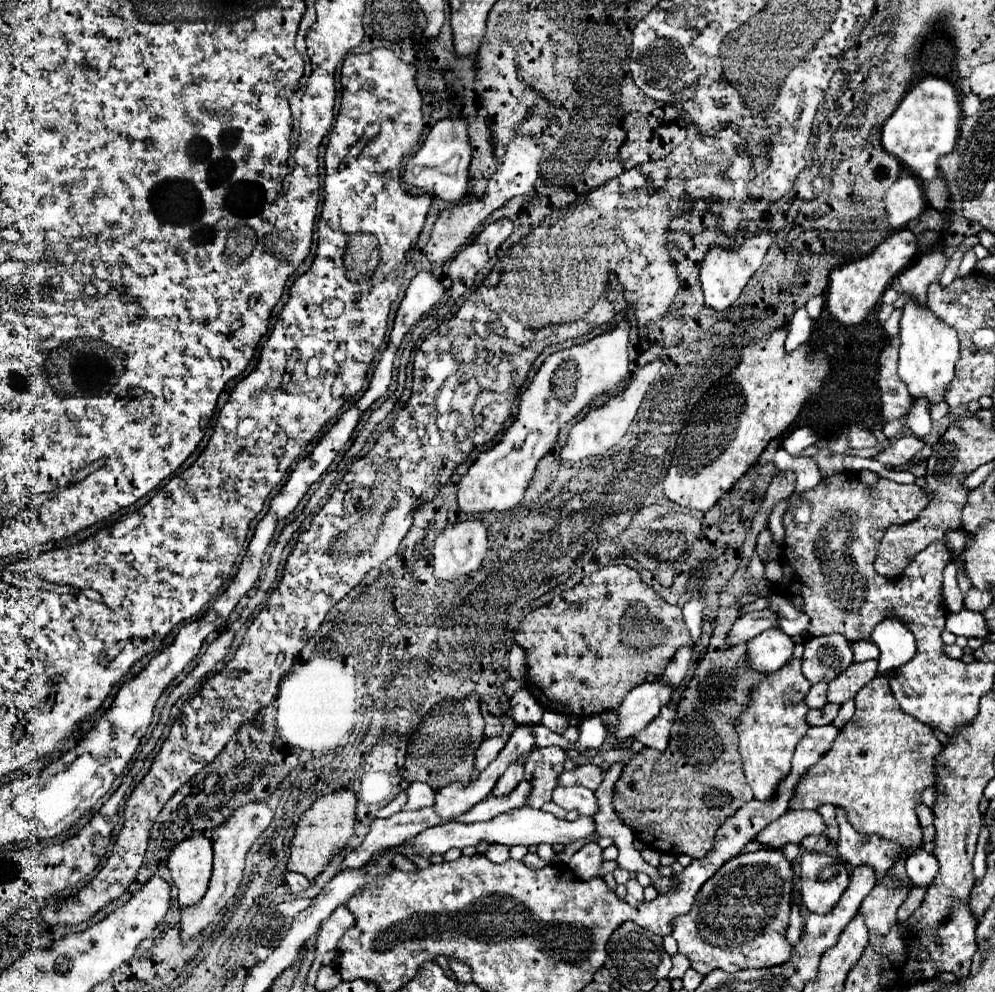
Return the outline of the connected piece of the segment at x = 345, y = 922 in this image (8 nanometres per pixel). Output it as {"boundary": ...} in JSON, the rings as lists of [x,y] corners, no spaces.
{"boundary":[[[342,904],[342,908],[336,908],[336,912],[330,914],[330,918],[324,920],[322,928],[316,934],[316,958],[322,958],[328,950],[336,948],[336,942],[342,938],[342,934],[354,924],[352,914]]]}

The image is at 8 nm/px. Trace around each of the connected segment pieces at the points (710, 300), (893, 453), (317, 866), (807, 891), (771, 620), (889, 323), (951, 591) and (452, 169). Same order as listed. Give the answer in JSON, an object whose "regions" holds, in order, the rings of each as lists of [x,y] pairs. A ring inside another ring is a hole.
{"regions":[[[[772,228],[764,230],[762,234],[754,234],[750,238],[746,238],[740,246],[736,248],[722,248],[722,246],[712,246],[710,254],[712,258],[704,258],[702,260],[702,270],[700,270],[700,282],[702,282],[702,290],[706,296],[706,306],[714,308],[714,310],[726,310],[730,304],[734,304],[742,292],[742,288],[746,286],[746,282],[752,278],[752,274],[762,266],[762,260],[770,248],[770,244],[774,243],[776,232]]],[[[902,436],[872,459],[880,460],[886,466],[902,466],[904,462],[912,460],[922,450],[922,446],[924,446],[924,440],[920,440],[916,436]]],[[[336,790],[332,794],[320,796],[298,820],[286,868],[290,872],[304,874],[308,880],[314,880],[324,870],[324,866],[334,858],[334,854],[338,854],[354,834],[356,824],[354,810],[356,810],[356,796],[350,790]]],[[[806,852],[800,860],[800,900],[808,912],[828,912],[848,888],[850,872],[844,860]]],[[[760,610],[760,612],[748,612],[742,614],[730,628],[728,638],[726,638],[726,648],[738,646],[742,642],[752,640],[754,636],[758,636],[760,632],[768,630],[768,628],[776,628],[778,626],[778,616],[772,610]]],[[[894,310],[894,312],[892,312],[892,316],[886,320],[886,324],[884,324],[884,330],[888,332],[888,336],[898,336],[900,318],[902,318],[902,312],[900,312],[900,310]]],[[[953,559],[944,570],[944,604],[950,612],[960,612],[962,606],[962,592],[956,582],[956,566],[958,559]]],[[[444,118],[438,120],[422,148],[408,160],[404,182],[422,188],[426,194],[436,194],[446,202],[460,202],[466,196],[468,186],[468,166],[472,158],[472,148],[468,140],[468,122],[466,118]]]]}

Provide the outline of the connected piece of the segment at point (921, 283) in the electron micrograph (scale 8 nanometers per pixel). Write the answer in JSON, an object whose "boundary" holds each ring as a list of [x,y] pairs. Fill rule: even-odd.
{"boundary":[[[930,250],[918,256],[918,260],[898,276],[904,294],[898,296],[898,300],[894,302],[894,308],[902,308],[908,296],[916,298],[918,302],[926,302],[926,290],[932,282],[940,280],[946,268],[946,262],[948,258],[942,250]]]}

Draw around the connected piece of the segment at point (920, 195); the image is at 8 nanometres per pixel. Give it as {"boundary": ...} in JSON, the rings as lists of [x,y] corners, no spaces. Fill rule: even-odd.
{"boundary":[[[902,174],[884,196],[886,222],[892,230],[904,228],[924,210],[924,192],[912,174]]]}

